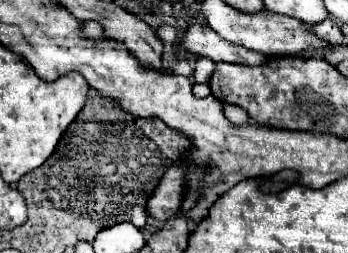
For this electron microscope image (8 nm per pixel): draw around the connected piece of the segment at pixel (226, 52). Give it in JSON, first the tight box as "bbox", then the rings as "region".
{"bbox":[180,25,280,65],"region":[[[208,25],[188,27],[180,43],[188,53],[210,57],[216,63],[226,61],[226,63],[242,63],[242,65],[264,65],[268,61],[280,59],[280,57],[264,57],[262,53],[244,49],[240,45],[230,45],[228,41],[218,37],[218,33]]]}

